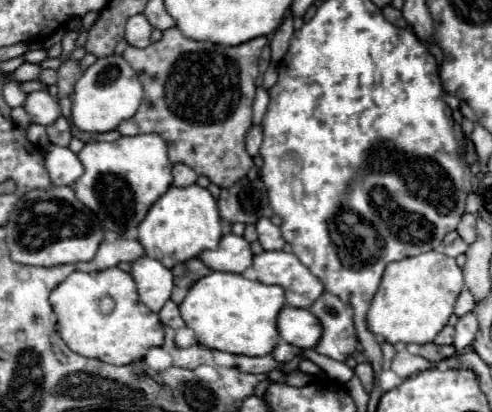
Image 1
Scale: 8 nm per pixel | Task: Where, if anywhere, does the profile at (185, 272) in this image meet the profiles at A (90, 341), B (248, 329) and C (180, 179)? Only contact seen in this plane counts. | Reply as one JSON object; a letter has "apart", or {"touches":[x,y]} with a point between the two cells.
{"A":"apart","B":{"touches":[192,286]},"C":"apart"}

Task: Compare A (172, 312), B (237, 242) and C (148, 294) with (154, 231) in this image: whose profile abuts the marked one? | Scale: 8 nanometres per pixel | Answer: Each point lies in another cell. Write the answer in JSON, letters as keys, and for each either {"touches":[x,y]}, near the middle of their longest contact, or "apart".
{"A":"apart","B":{"touches":[211,248]},"C":{"touches":[158,260]}}

